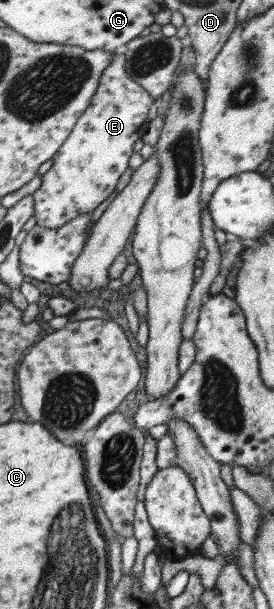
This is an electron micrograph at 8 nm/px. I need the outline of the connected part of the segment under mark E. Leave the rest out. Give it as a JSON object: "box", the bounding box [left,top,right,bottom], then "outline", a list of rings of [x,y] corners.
{"box":[32,54,154,230],"outline":[[[112,54],[91,102],[53,156],[49,170],[43,175],[43,183],[32,196],[35,199],[37,226],[54,230],[74,218],[95,211],[115,192],[121,175],[127,171],[135,142],[146,133],[149,122],[147,112],[154,98],[131,80],[125,63],[124,54]]]}

